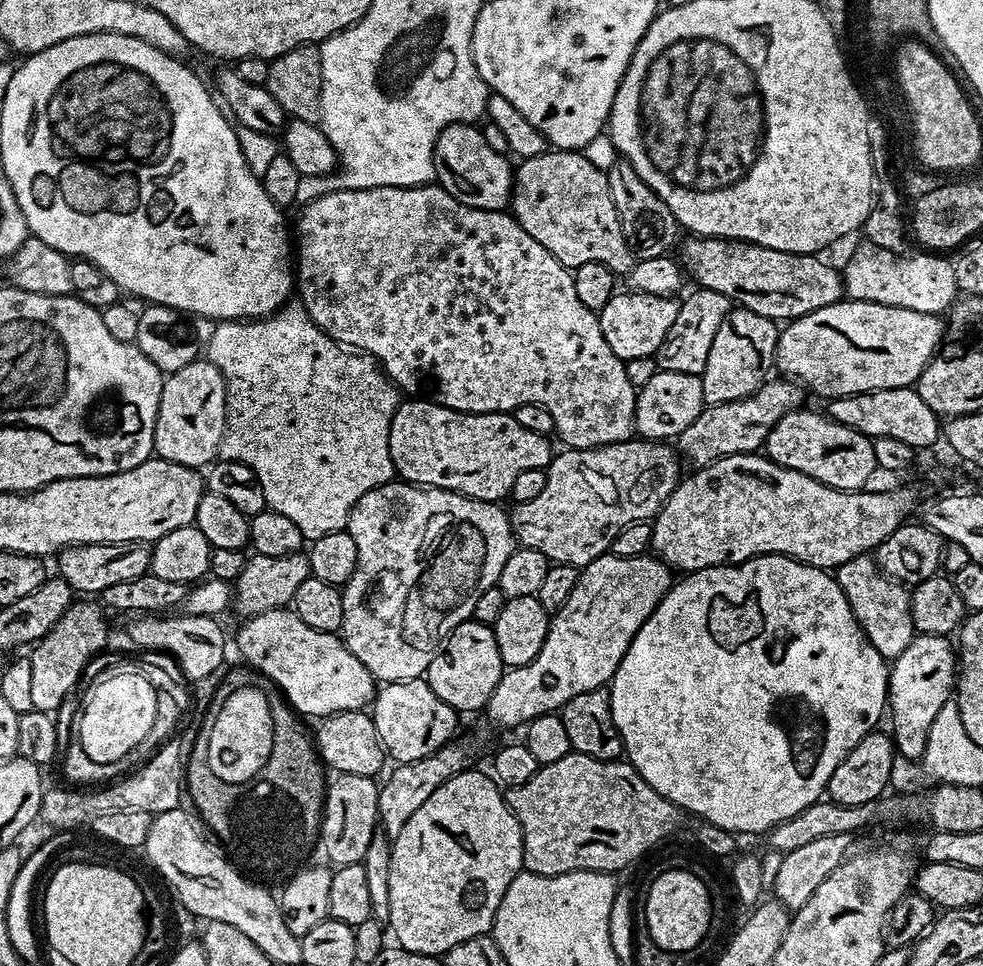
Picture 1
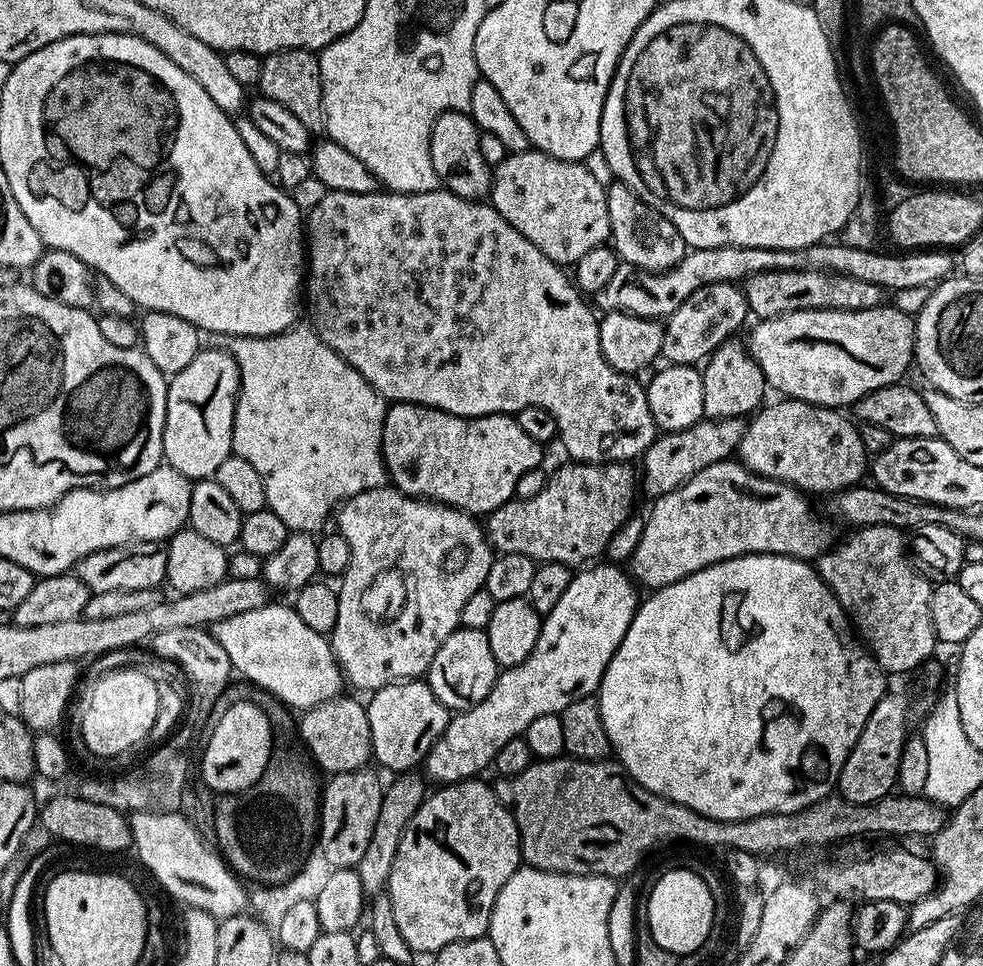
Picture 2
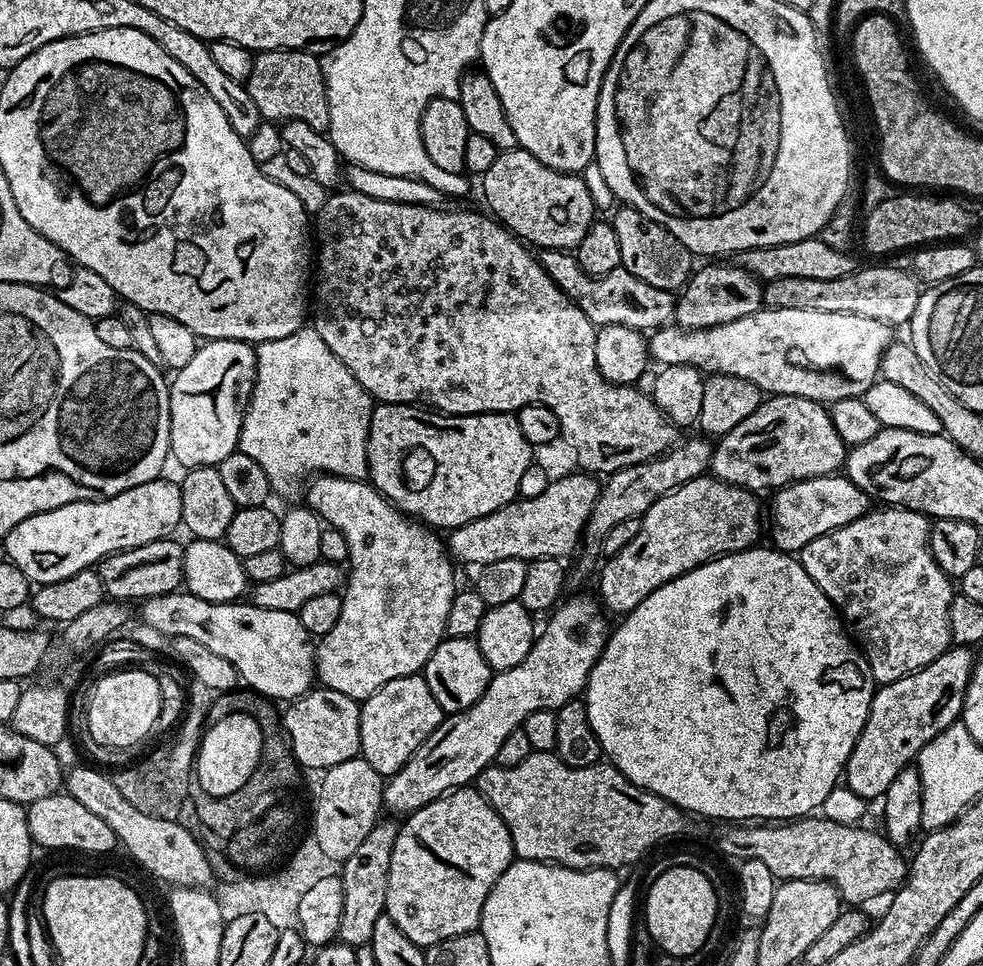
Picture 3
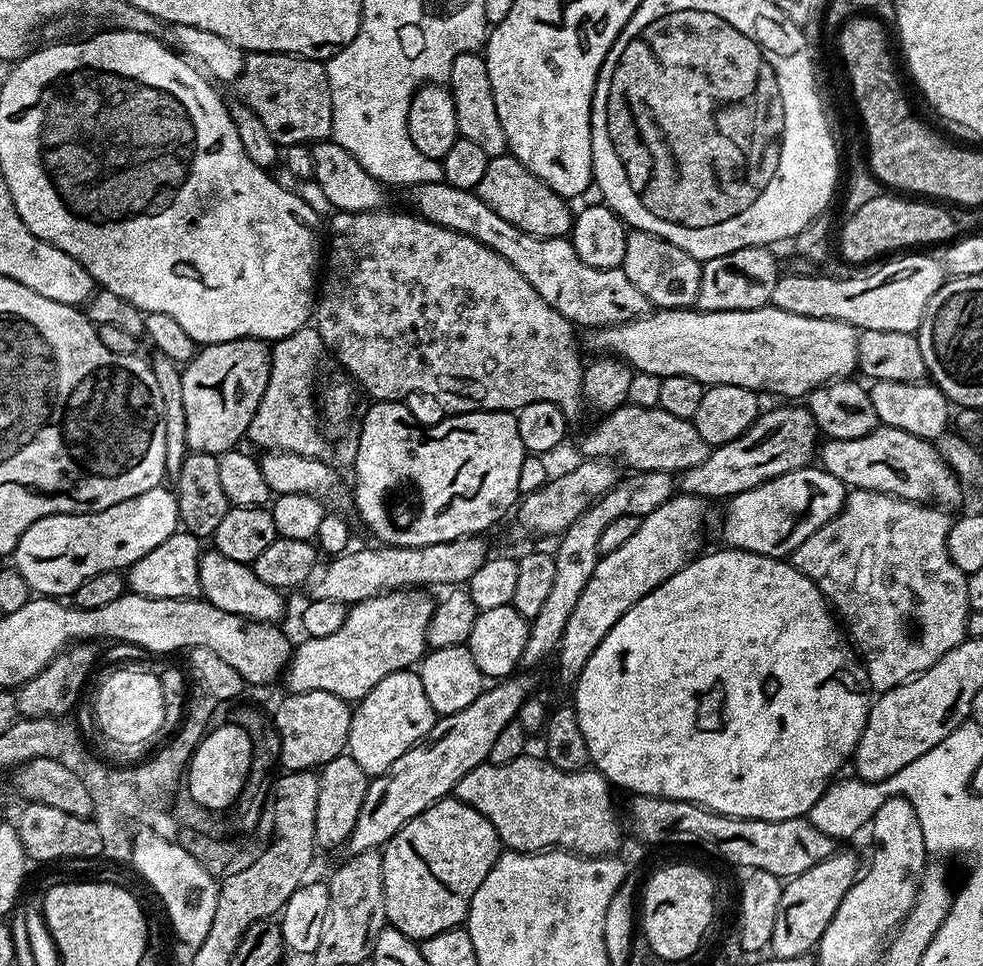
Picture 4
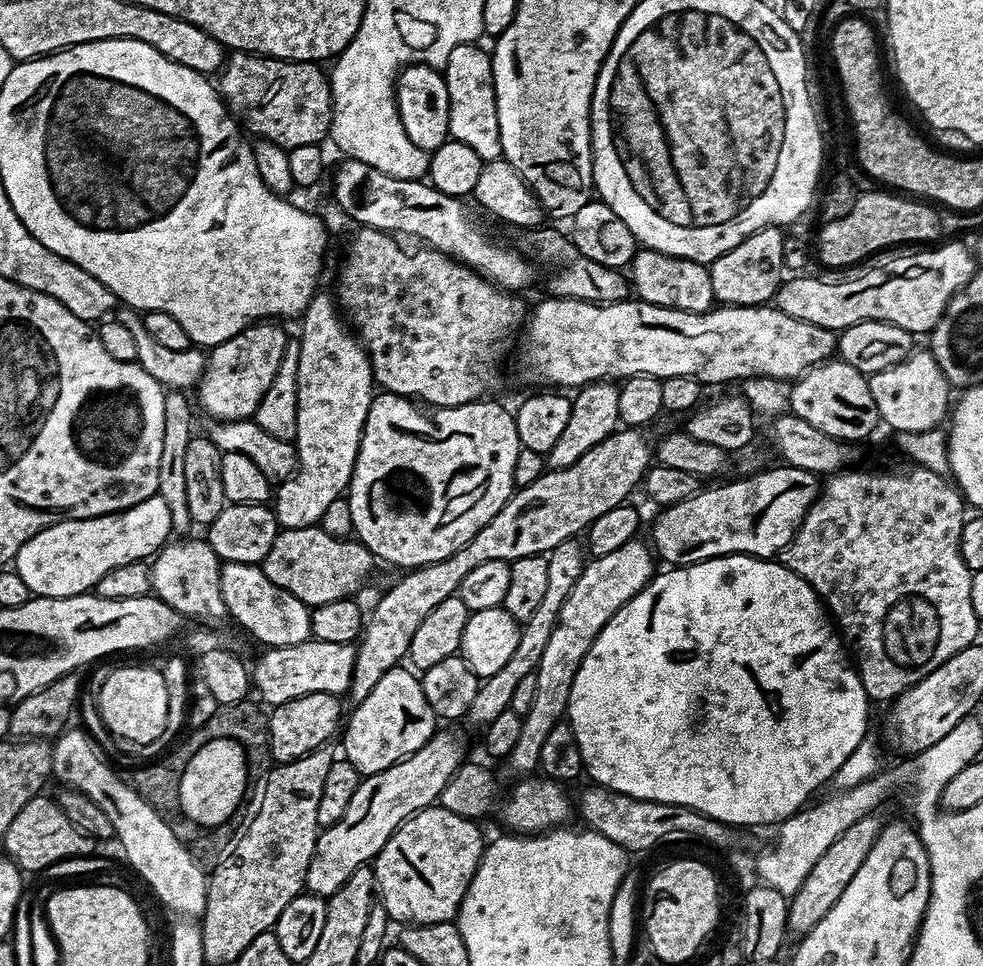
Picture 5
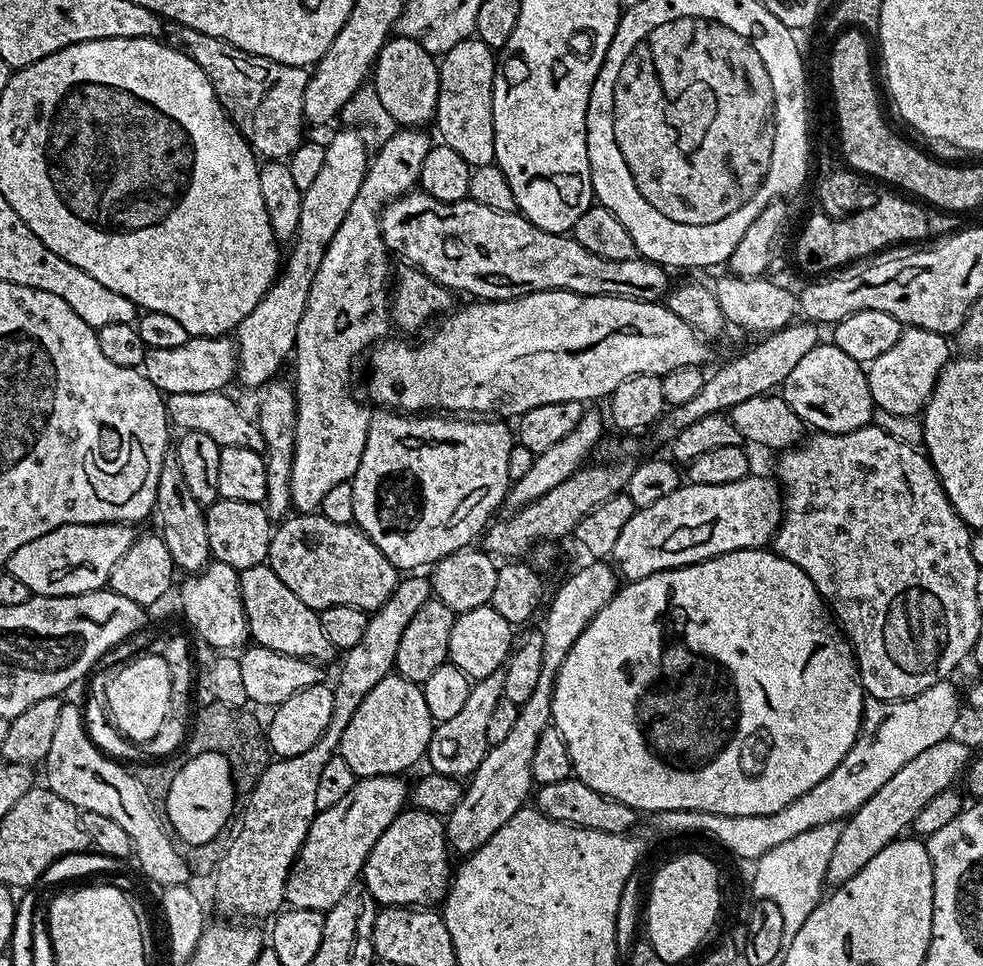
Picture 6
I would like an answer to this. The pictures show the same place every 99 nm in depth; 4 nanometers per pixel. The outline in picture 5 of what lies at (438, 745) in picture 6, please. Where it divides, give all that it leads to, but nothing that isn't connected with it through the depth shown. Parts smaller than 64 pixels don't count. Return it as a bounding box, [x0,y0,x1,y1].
[467,539,586,728]

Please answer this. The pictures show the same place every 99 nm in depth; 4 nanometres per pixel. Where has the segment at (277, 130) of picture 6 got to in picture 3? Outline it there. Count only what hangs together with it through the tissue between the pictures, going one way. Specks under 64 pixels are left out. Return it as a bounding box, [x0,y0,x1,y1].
[246,48,330,133]

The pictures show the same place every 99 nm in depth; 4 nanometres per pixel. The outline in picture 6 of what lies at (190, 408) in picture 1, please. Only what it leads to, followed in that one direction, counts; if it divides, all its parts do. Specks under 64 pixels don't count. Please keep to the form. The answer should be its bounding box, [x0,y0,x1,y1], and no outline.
[234,132,370,390]

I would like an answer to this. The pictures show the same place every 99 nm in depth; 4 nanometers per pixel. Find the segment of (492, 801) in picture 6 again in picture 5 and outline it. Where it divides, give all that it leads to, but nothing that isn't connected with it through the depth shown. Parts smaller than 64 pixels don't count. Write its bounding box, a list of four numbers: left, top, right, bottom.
[506,538,658,774]

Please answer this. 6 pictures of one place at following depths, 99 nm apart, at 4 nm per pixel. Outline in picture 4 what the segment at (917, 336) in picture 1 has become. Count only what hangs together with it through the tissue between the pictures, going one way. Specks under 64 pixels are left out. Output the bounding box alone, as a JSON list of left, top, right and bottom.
[591,306,857,398]

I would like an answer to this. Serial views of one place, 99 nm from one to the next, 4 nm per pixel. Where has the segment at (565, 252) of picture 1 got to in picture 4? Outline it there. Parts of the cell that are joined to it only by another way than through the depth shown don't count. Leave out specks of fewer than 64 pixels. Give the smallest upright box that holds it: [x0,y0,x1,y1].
[474,154,574,237]

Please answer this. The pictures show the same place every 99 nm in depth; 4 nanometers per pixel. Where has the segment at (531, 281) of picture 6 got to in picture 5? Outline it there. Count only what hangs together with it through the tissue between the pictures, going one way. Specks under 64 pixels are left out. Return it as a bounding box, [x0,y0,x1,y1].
[332,159,533,293]

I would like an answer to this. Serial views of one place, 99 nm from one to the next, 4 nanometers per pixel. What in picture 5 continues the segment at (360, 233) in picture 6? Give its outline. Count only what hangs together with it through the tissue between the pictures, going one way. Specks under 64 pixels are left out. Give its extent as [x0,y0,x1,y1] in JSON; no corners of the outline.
[274,290,374,528]

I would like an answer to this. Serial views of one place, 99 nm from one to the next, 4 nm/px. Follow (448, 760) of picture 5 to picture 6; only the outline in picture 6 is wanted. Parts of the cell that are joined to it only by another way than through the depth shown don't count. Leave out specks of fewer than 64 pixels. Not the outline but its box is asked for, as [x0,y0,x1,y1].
[285,775,409,913]

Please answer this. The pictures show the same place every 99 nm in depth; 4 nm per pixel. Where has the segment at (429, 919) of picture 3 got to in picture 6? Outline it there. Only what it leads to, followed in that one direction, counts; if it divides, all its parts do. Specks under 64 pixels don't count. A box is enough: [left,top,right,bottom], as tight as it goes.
[362,807,450,906]

